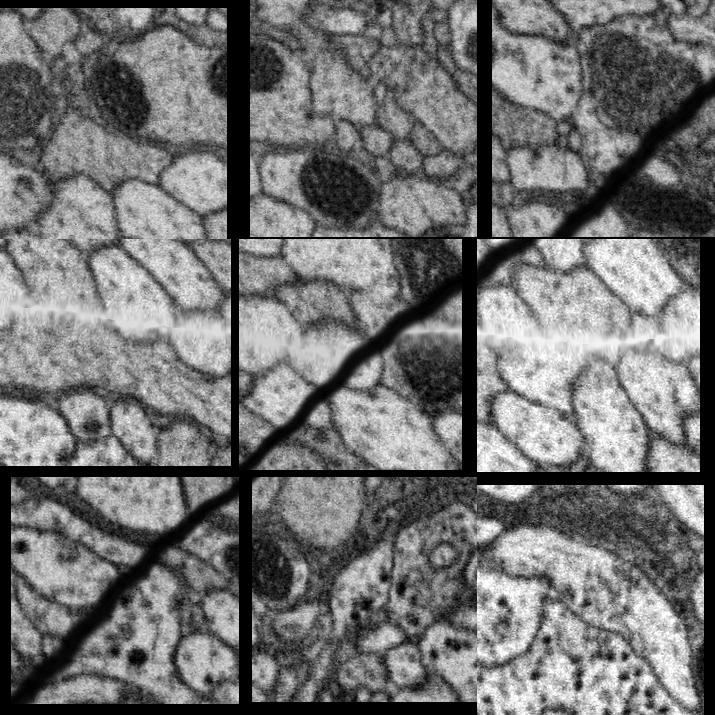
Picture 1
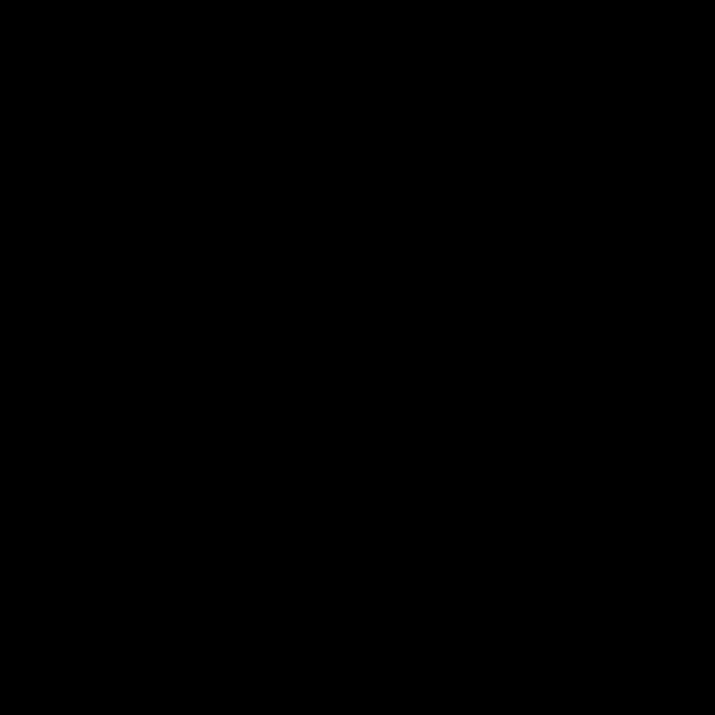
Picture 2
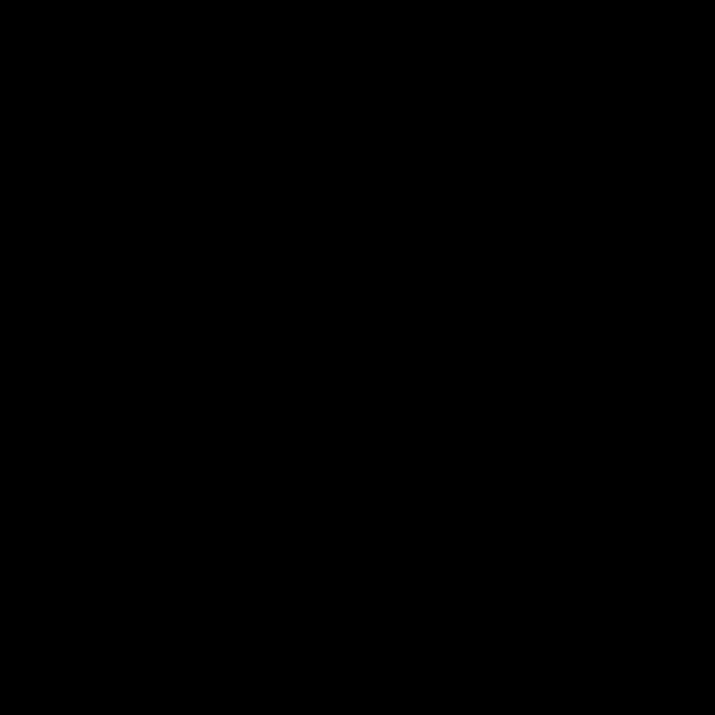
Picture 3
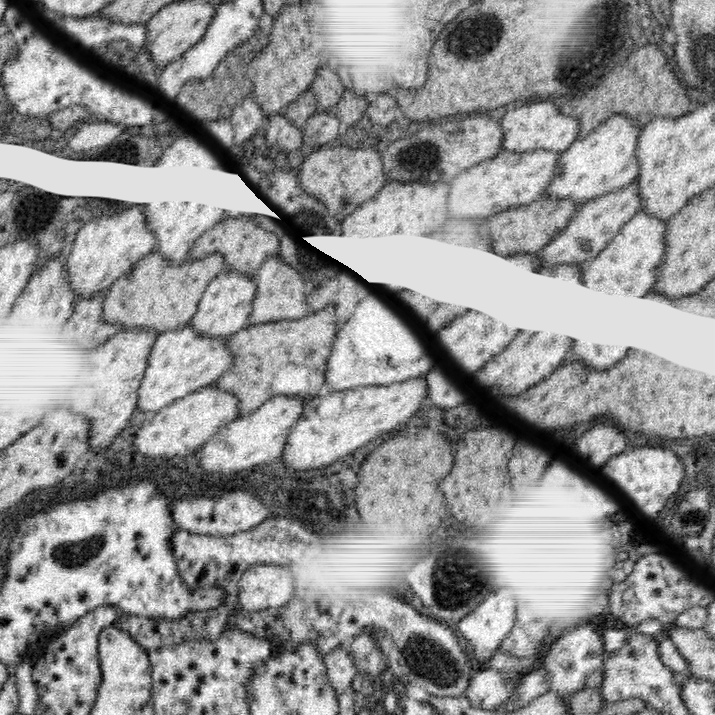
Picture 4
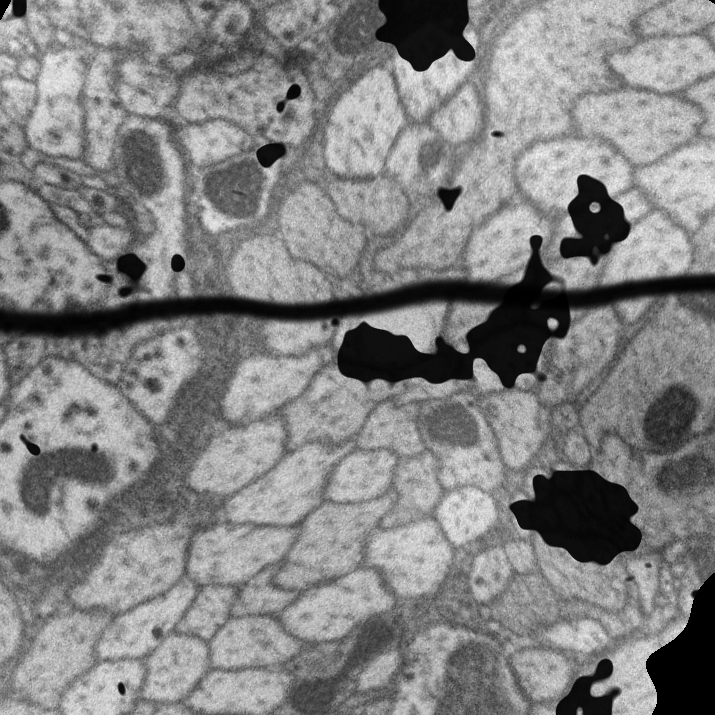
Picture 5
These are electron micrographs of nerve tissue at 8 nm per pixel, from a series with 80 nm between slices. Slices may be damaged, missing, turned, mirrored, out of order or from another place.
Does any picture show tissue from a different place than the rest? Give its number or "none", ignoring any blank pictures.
none

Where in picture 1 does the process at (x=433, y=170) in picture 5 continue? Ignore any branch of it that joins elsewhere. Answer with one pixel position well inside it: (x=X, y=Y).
(x=128, y=421)

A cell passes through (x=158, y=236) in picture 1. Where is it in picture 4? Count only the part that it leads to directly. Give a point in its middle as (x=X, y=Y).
(x=607, y=160)

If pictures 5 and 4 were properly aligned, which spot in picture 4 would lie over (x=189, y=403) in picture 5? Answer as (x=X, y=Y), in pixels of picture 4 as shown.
(x=214, y=475)

